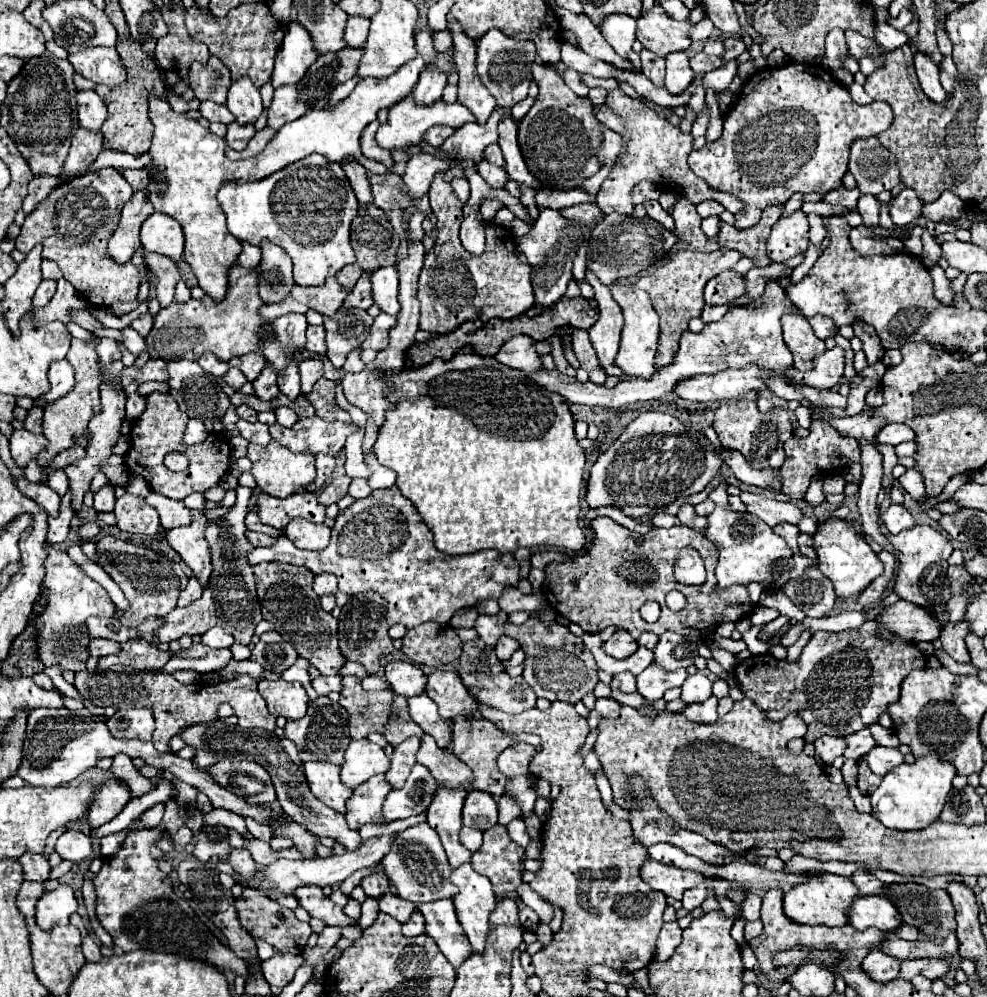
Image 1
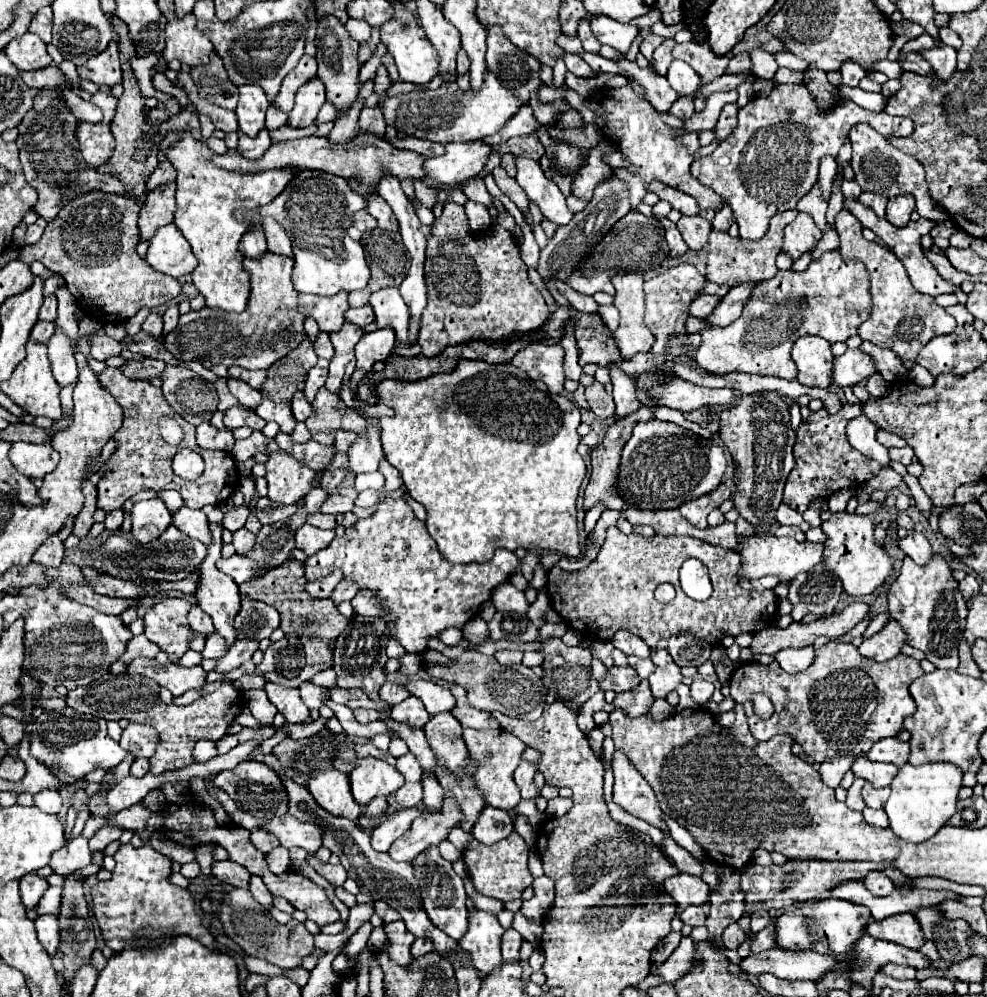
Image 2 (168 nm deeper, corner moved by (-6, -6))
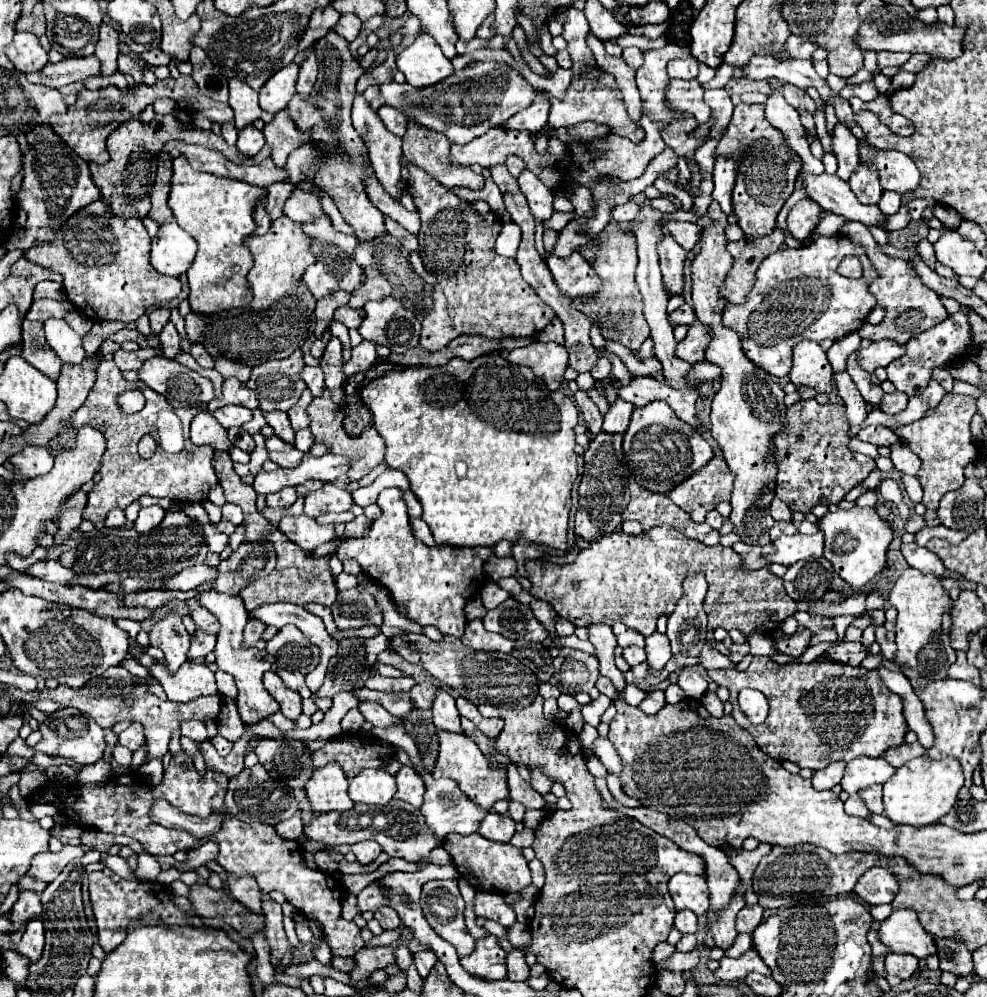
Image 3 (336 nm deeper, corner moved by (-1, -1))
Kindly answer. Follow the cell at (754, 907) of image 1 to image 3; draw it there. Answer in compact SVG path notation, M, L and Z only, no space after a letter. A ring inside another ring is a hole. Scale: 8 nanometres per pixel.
M750 905L744 907L738 915L736 915L736 931L738 933L752 933L760 921L762 921L762 907L760 905Z

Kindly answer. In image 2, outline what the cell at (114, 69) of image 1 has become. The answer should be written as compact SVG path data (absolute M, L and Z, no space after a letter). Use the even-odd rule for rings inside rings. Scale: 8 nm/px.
M111 42L105 52L101 52L95 58L89 58L83 66L79 66L81 80L91 80L97 86L115 86L121 84L121 64L119 64L119 52L117 42Z

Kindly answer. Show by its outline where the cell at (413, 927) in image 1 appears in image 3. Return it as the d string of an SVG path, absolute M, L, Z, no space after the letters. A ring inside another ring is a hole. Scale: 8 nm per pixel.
M432 951L414 953L414 965L416 965L416 969L418 969L418 973L420 973L422 979L428 977L428 973L430 973L430 969L436 965L436 961L438 961L438 957L436 957Z

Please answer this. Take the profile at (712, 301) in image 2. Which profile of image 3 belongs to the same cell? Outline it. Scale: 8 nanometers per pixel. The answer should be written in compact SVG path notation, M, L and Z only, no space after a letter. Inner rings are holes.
M682 303L676 311L672 311L668 315L668 319L676 327L676 325L690 325L696 319L696 315L694 315L694 311L692 311L692 307L688 303Z

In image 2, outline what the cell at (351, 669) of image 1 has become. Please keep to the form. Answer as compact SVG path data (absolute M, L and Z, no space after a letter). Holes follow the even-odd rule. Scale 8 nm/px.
M327 668L327 670L321 670L321 672L317 672L317 674L311 678L311 682L319 684L319 686L333 688L333 686L337 684L337 674L335 674L335 670L333 670L333 668Z

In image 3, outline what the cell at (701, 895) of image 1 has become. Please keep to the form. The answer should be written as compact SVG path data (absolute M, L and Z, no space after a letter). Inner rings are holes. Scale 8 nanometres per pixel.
M688 909L678 911L678 913L676 913L676 923L674 923L674 927L676 927L680 933L696 933L696 931L698 931L698 917L696 917L692 911L688 911Z

